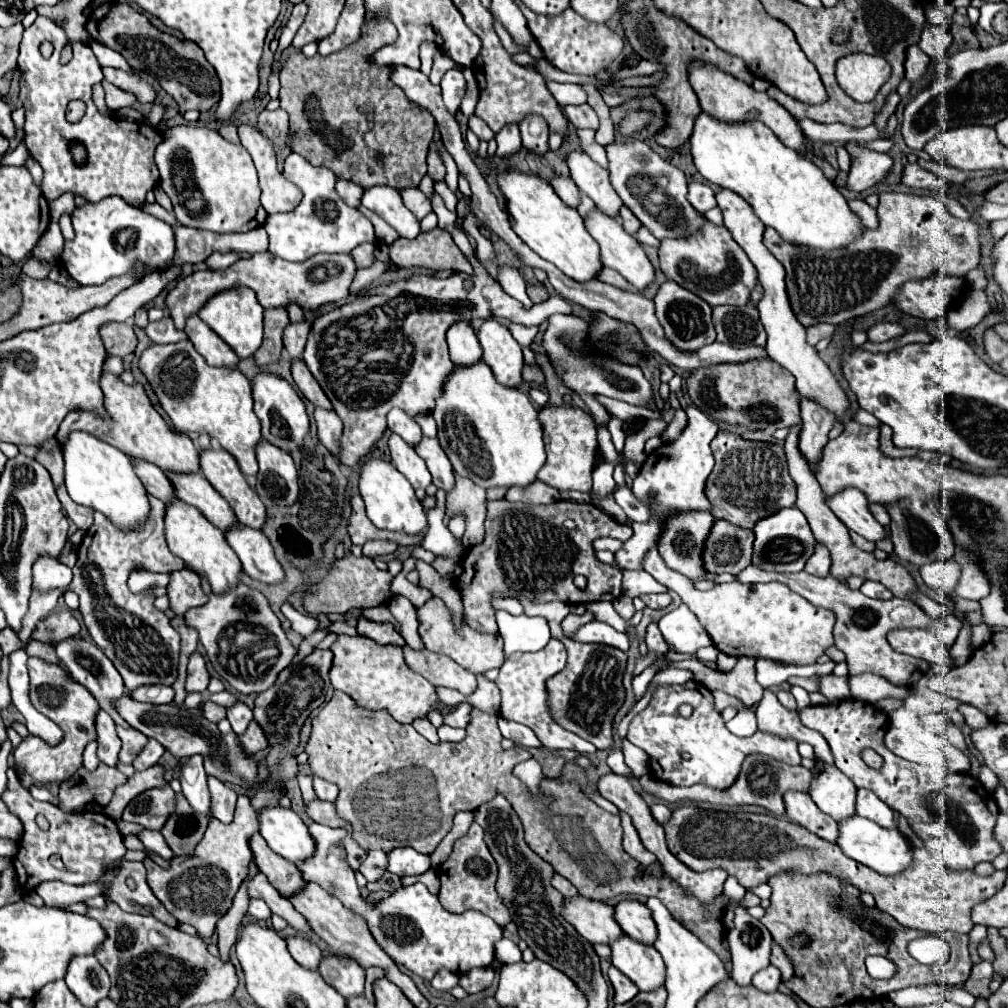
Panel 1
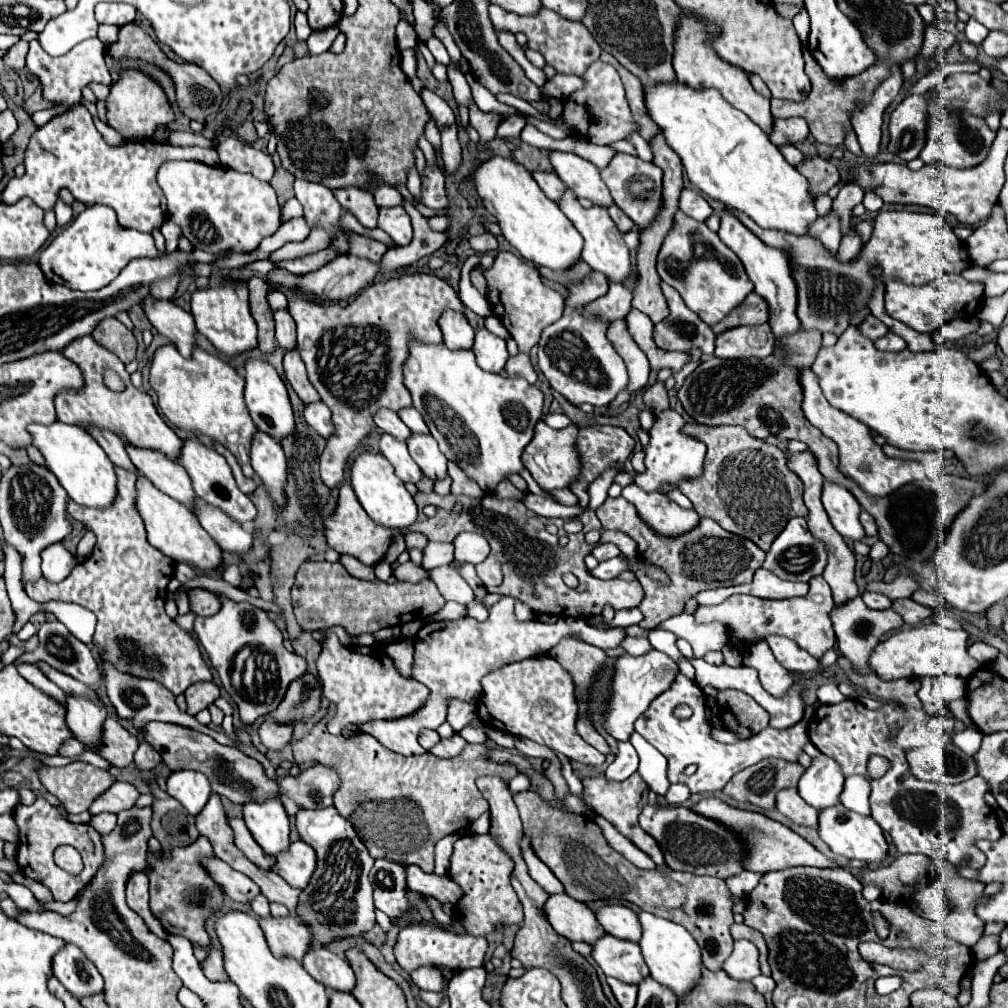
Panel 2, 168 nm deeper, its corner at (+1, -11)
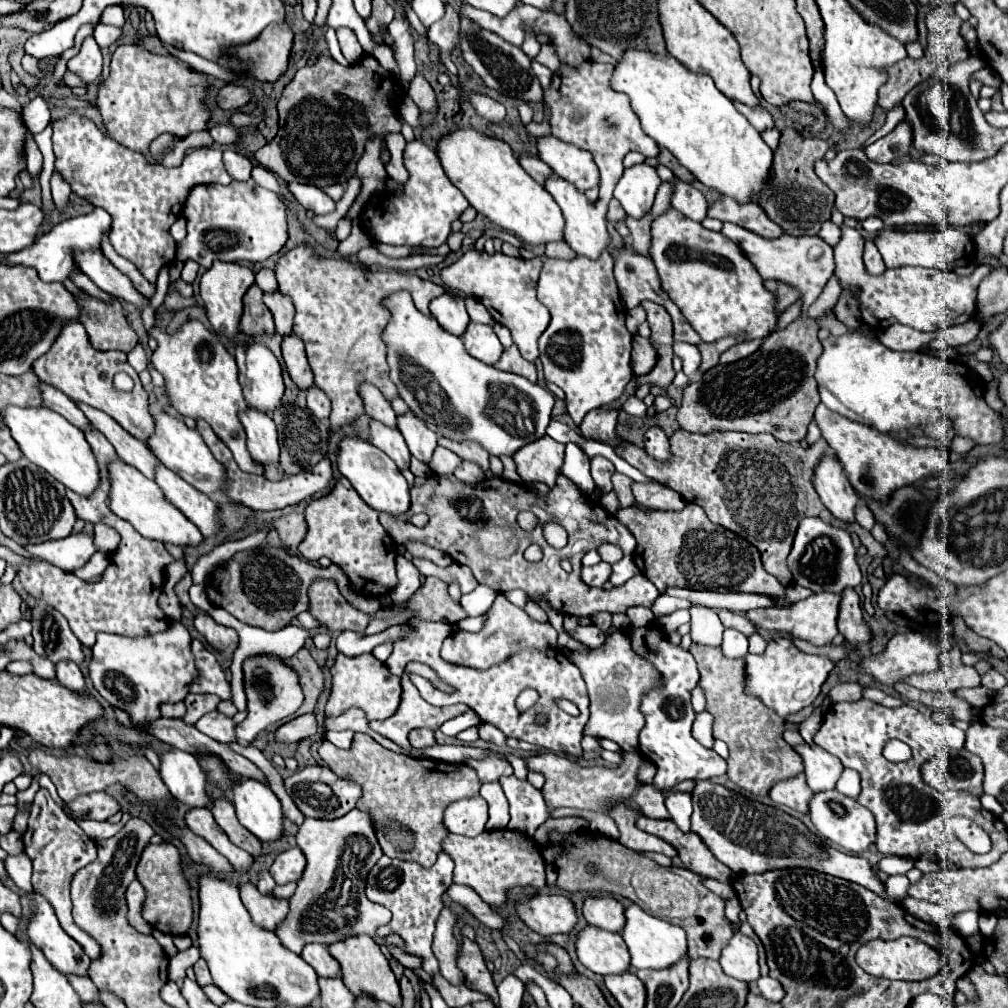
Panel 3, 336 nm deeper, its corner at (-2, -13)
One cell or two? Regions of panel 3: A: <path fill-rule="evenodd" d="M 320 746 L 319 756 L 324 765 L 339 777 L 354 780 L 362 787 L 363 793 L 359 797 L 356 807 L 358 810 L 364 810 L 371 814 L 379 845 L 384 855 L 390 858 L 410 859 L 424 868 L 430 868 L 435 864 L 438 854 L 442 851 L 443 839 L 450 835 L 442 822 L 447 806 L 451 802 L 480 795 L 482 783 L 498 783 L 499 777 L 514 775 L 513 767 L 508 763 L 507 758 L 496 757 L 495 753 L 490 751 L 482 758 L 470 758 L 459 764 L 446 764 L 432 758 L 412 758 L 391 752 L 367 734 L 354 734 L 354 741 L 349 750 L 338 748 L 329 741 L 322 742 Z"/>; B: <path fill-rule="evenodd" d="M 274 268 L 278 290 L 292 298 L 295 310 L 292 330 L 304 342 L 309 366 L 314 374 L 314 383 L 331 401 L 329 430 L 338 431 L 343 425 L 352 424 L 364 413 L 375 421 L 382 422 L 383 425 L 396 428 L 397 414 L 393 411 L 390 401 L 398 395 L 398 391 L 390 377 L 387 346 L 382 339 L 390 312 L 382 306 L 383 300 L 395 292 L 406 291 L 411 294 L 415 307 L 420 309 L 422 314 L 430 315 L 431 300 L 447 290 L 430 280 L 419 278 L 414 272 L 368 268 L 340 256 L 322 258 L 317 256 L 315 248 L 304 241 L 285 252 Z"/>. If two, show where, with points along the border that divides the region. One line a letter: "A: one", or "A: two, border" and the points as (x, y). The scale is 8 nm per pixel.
A: two, border (464, 763), (474, 771), (481, 783)
B: two, border (390, 400), (371, 382), (364, 381), (357, 388), (364, 412)

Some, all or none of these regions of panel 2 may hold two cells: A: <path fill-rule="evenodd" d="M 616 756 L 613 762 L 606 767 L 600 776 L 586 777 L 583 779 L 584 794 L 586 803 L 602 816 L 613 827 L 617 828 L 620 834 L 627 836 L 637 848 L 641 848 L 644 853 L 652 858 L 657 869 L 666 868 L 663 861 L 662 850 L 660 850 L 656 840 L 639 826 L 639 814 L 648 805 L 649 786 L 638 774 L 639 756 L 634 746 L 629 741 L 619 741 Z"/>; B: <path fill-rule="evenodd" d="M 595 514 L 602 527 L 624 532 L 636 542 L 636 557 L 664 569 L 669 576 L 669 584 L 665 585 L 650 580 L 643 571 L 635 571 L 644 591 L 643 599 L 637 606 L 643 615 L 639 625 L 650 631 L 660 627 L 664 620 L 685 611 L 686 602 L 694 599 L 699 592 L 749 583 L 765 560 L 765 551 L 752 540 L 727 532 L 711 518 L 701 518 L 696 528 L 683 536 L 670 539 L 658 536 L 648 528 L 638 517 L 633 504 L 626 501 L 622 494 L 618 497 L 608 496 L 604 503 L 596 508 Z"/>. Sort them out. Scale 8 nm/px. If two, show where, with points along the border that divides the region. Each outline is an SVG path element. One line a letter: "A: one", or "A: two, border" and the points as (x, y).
A: two, border (636, 772), (634, 771), (621, 780), (608, 779), (600, 775)
B: one

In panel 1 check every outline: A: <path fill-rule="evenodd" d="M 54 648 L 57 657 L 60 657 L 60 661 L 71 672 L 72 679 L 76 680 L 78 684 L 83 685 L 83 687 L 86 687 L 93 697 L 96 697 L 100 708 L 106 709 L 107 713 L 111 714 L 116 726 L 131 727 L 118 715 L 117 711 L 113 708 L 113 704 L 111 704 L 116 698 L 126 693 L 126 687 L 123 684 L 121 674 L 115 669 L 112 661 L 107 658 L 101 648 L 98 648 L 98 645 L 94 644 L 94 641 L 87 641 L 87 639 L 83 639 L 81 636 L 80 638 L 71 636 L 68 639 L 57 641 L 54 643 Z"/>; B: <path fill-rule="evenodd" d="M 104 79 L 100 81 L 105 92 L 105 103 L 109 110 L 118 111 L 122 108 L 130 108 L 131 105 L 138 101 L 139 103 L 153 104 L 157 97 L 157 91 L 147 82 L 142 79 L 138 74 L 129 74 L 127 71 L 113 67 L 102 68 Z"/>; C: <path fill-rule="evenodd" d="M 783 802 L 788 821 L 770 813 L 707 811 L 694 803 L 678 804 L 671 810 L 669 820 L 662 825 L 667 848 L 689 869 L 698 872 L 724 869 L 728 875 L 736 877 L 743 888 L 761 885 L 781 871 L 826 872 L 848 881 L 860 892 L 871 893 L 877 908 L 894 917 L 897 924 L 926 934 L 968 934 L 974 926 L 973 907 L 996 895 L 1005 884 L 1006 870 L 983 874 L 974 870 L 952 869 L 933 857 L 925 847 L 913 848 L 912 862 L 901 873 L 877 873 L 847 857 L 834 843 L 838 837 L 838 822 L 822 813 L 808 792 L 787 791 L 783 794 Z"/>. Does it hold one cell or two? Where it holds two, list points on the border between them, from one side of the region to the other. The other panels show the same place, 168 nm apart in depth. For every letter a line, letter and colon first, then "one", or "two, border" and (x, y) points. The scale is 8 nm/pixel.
A: one
B: two, border (104, 78), (118, 88), (131, 93), (136, 100)
C: two, border (790, 820), (804, 826), (824, 840), (833, 842)

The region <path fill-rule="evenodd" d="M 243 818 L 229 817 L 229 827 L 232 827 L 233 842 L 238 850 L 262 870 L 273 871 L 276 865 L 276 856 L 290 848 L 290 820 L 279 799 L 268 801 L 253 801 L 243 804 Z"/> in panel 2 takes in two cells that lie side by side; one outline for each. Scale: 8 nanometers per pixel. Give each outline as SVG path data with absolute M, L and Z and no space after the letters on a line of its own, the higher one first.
M279 799L243 804L243 819L263 852L276 857L290 848L290 820Z
M229 817L229 827L232 827L233 842L236 848L242 851L242 854L256 867L273 871L276 865L276 857L262 851L262 848L257 844L257 840L254 840L252 833L244 823L244 819Z

